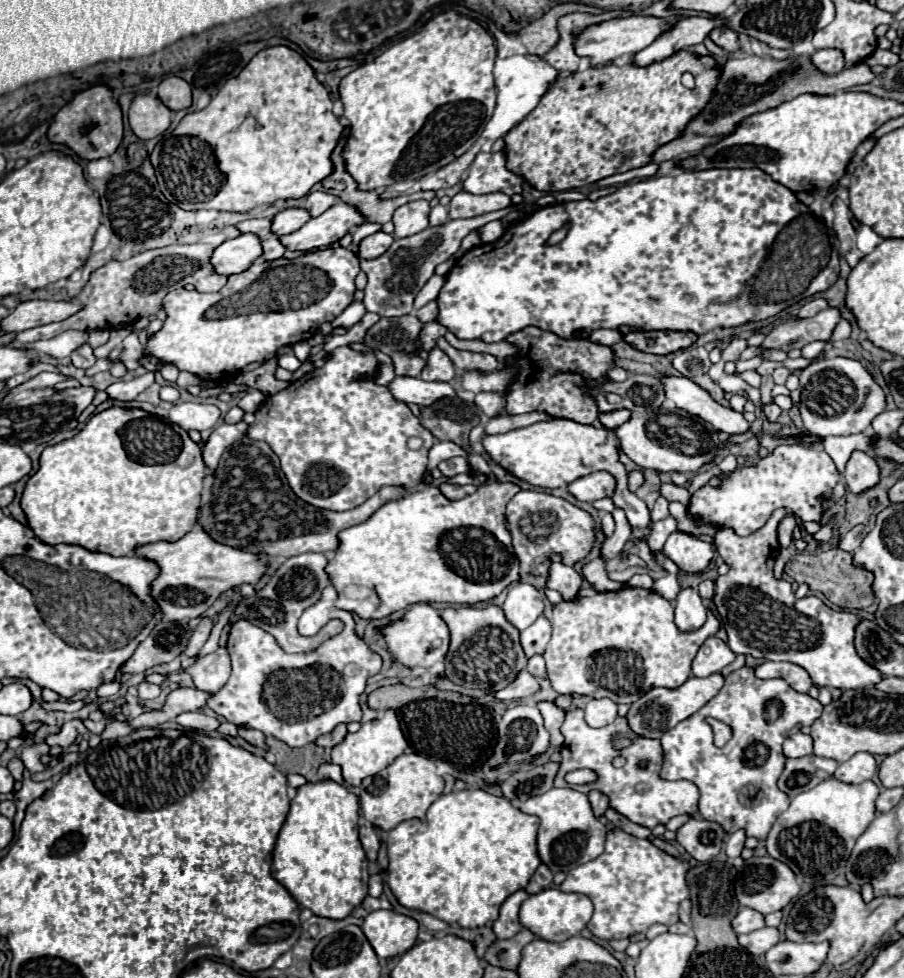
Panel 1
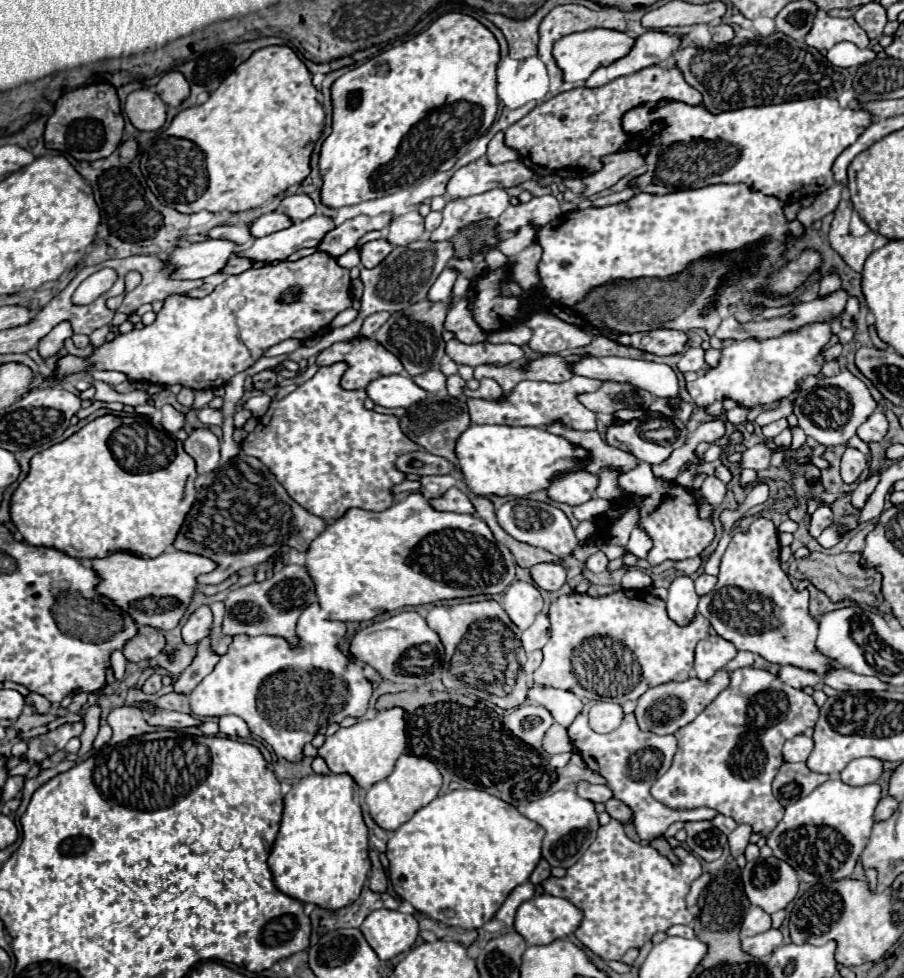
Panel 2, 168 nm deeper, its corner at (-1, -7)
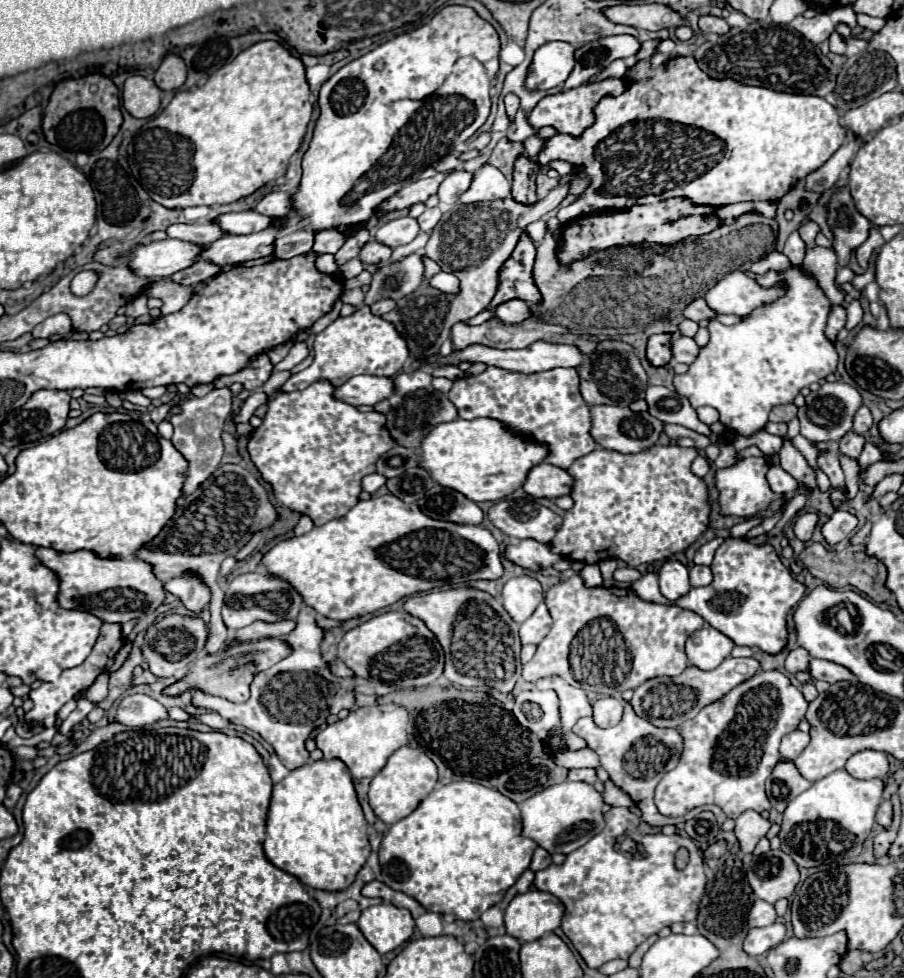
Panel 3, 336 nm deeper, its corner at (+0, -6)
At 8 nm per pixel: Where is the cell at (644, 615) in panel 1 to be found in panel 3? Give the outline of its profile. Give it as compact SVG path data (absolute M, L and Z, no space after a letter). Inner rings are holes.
M580 576L552 586L546 604L554 624L534 658L522 666L522 678L536 682L544 676L560 676L572 686L604 696L638 688L656 676L678 676L686 668L684 642L704 624L692 610L644 602L632 588L588 588Z

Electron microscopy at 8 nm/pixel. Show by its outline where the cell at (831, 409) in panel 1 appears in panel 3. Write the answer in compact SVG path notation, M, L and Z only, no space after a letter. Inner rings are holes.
M824 382L818 392L810 392L806 396L806 406L798 410L800 420L800 434L814 442L828 442L842 438L842 434L852 430L852 416L862 406L862 398L856 388L852 388L846 382Z

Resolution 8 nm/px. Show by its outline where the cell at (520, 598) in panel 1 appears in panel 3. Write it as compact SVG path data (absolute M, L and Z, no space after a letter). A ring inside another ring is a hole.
M534 576L510 578L502 588L502 604L514 622L524 622L544 600L544 590Z

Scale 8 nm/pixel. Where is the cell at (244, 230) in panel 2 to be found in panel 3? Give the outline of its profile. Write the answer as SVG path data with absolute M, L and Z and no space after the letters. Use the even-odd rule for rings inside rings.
M194 222L194 224L170 224L166 228L168 238L178 238L192 244L214 242L214 238L222 236L222 230L214 226L214 222Z

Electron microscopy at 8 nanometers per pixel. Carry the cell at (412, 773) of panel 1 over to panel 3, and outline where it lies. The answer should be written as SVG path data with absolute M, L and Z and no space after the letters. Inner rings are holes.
M402 746L388 758L384 768L372 778L368 800L370 800L374 814L382 822L394 824L394 822L398 822L398 818L406 818L406 814L412 814L414 806L418 806L418 802L422 802L422 798L426 798L426 794L430 794L430 790L434 790L436 782L438 782L436 764L420 750Z

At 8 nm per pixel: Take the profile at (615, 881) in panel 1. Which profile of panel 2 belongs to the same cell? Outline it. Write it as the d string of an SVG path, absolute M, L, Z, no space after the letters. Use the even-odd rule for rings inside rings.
M611 819L609 825L601 827L597 833L595 843L587 849L583 859L575 863L575 867L569 867L565 877L555 879L549 877L543 883L545 893L569 899L573 905L577 905L583 911L583 921L579 929L575 931L575 937L593 953L597 953L601 959L611 961L611 959L621 959L627 949L631 947L643 947L657 931L667 931L673 925L689 925L693 921L691 911L685 907L685 897L691 889L691 883L701 875L701 863L699 859L677 847L677 857L679 865L673 865L667 857L659 855L651 845L643 847L641 843L629 839L625 835L625 829L619 821Z

